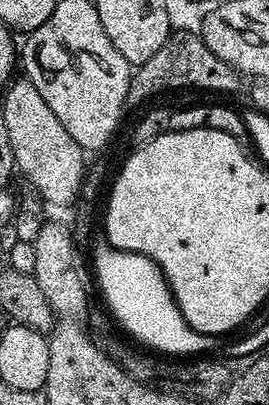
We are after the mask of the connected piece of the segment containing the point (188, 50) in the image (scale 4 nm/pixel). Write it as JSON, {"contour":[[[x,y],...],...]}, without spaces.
{"contour":[[[177,29],[169,33],[162,49],[154,54],[149,61],[140,64],[132,73],[131,82],[127,86],[125,105],[140,106],[146,100],[166,91],[180,88],[200,88],[216,92],[236,92],[244,82],[241,73],[222,62],[213,54],[205,42],[195,32]]]}

